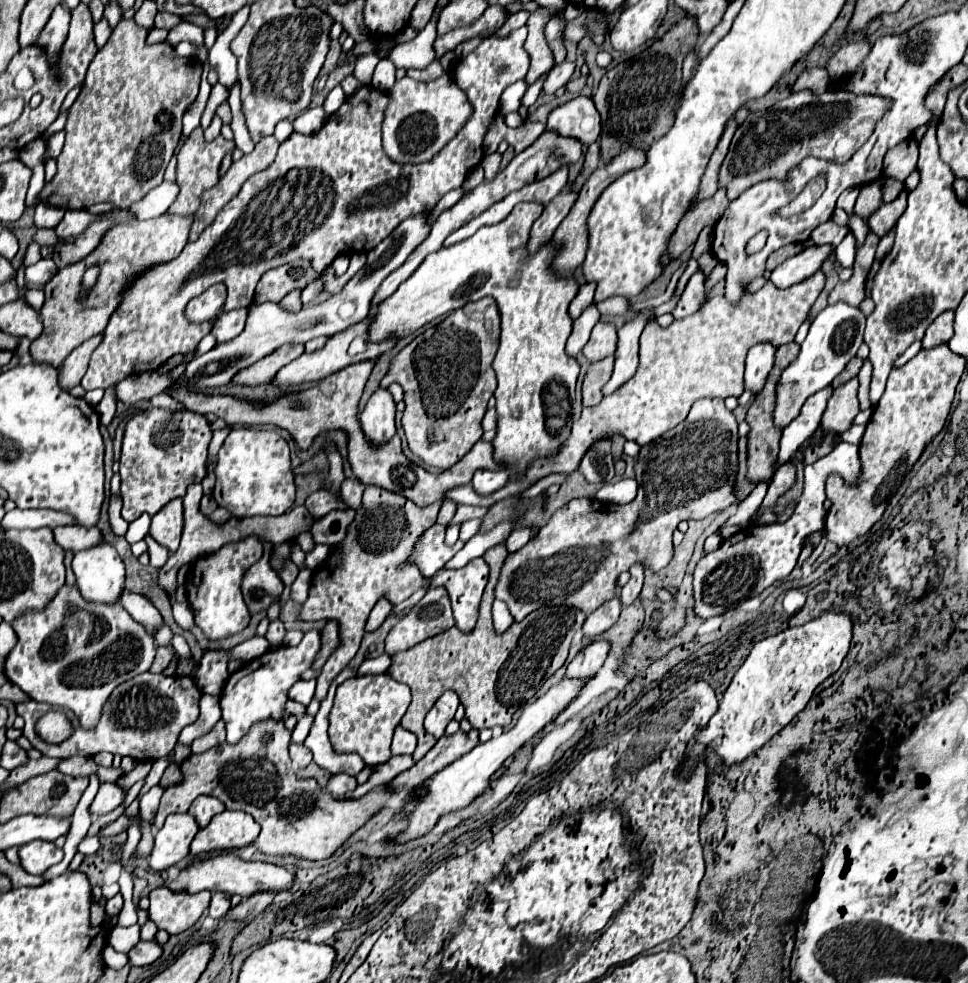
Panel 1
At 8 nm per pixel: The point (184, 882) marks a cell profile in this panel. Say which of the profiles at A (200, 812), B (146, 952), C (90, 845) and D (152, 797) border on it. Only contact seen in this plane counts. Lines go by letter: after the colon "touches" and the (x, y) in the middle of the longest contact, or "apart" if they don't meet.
A: apart
B: apart
C: apart
D: apart

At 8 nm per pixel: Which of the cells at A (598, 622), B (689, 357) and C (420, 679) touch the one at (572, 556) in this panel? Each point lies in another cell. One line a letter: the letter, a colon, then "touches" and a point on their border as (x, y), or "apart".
A: touches (603, 602)
B: touches (685, 418)
C: touches (545, 606)

